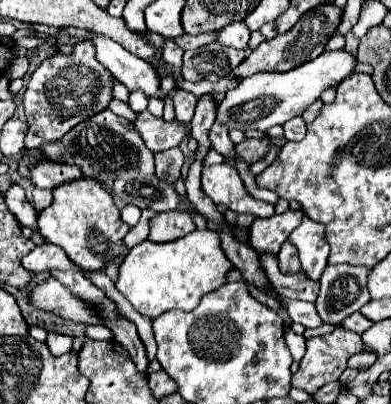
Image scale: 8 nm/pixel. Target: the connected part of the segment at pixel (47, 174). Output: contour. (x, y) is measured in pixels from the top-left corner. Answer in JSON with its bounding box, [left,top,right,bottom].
[31,161,81,191]

